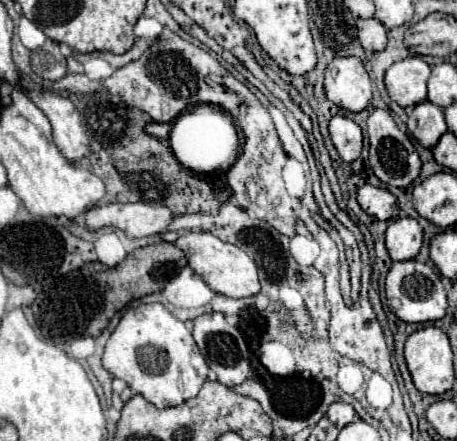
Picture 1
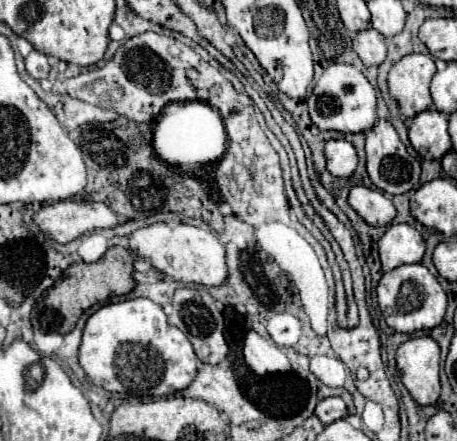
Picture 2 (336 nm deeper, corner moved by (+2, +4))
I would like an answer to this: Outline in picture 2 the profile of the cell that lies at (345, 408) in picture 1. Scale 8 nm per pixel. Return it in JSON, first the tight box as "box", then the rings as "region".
{"box":[315,397,347,425],"region":[[[327,397],[327,399],[317,403],[315,415],[321,419],[323,425],[329,425],[329,423],[333,423],[337,419],[347,417],[347,407],[345,407],[341,397]]]}

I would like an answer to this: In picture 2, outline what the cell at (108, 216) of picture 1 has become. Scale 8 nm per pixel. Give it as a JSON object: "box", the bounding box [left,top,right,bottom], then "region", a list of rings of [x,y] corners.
{"box":[33,199,119,243],"region":[[[65,199],[43,205],[33,221],[59,243],[69,243],[93,229],[119,225],[119,217],[109,205],[83,199]]]}

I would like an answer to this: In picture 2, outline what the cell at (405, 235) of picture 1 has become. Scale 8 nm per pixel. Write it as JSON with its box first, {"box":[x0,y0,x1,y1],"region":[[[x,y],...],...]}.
{"box":[379,225,425,271],"region":[[[389,225],[379,239],[379,257],[383,271],[395,269],[405,263],[419,263],[425,253],[421,233],[411,225]]]}

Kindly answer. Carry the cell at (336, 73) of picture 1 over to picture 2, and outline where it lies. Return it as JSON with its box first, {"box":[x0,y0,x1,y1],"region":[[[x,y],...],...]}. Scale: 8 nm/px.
{"box":[307,63,377,133],"region":[[[333,63],[323,71],[323,75],[313,87],[311,97],[307,99],[307,105],[311,121],[319,129],[333,129],[339,133],[361,133],[371,129],[377,121],[373,85],[357,67],[347,63]]]}

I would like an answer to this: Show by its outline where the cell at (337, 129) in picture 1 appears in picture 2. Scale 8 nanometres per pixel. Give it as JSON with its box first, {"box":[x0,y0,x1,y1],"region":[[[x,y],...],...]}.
{"box":[325,139,357,177],"region":[[[331,139],[325,145],[327,169],[335,177],[349,177],[357,167],[357,153],[351,141],[347,139]]]}

